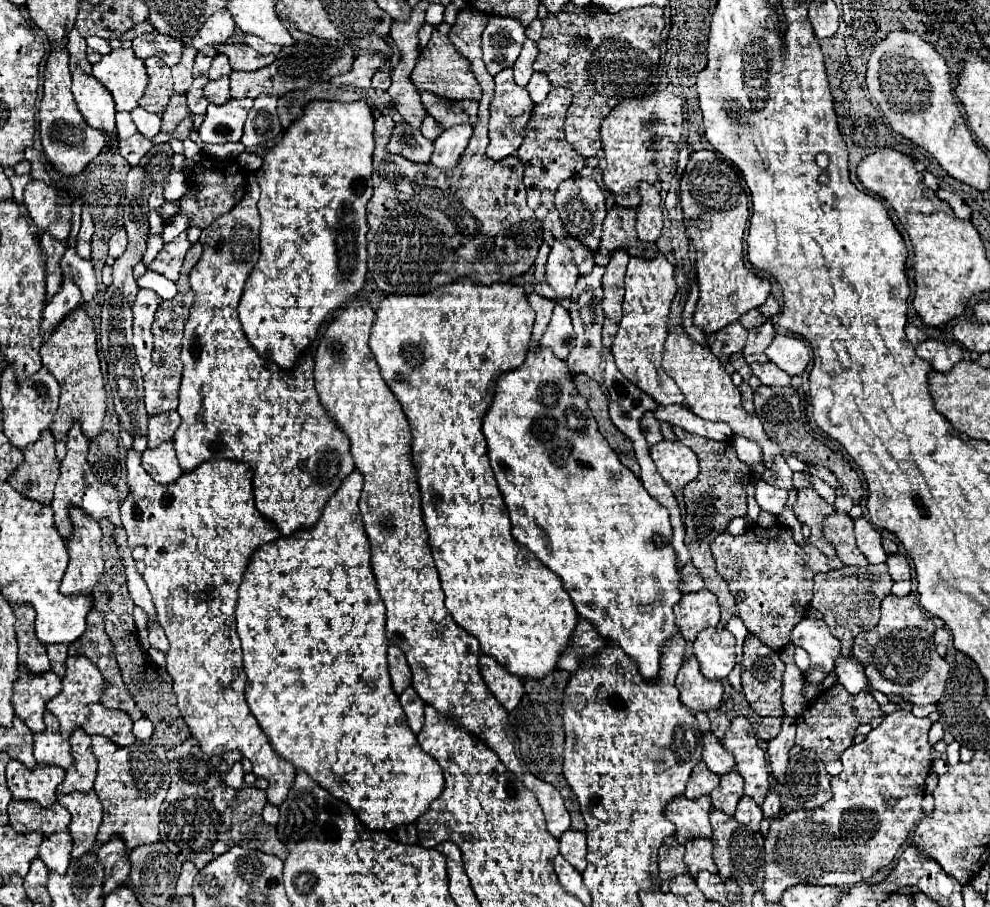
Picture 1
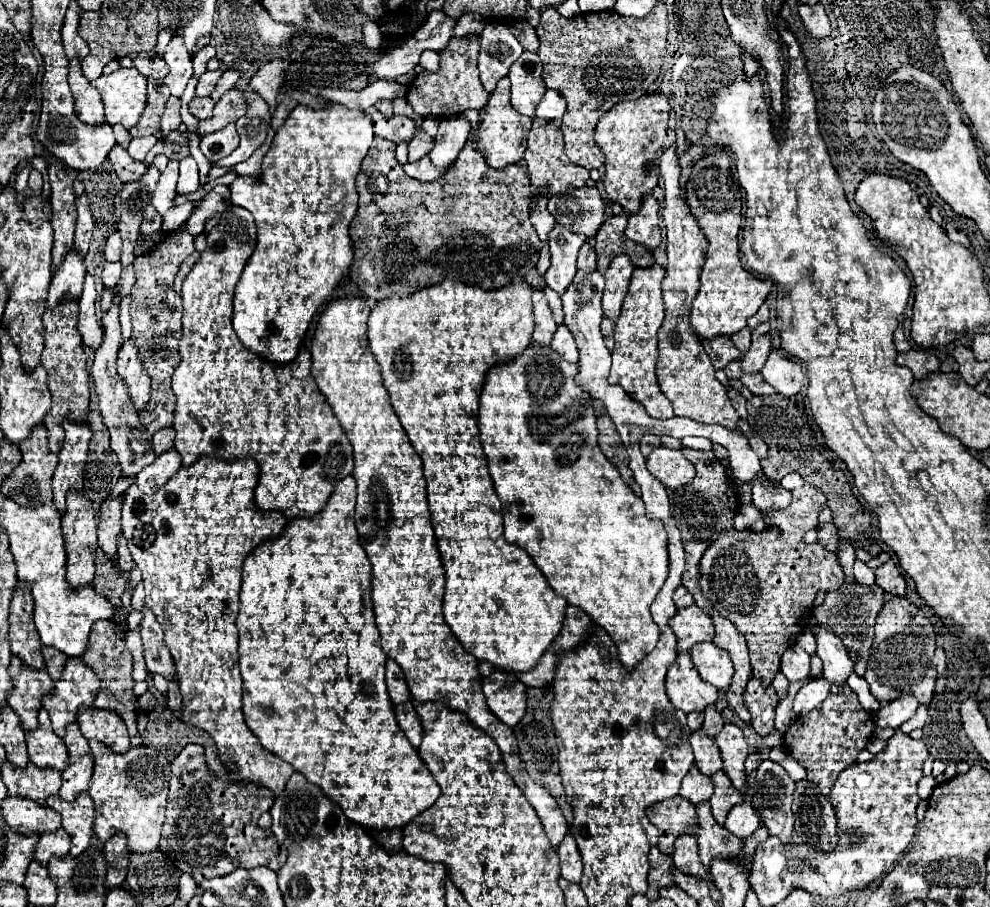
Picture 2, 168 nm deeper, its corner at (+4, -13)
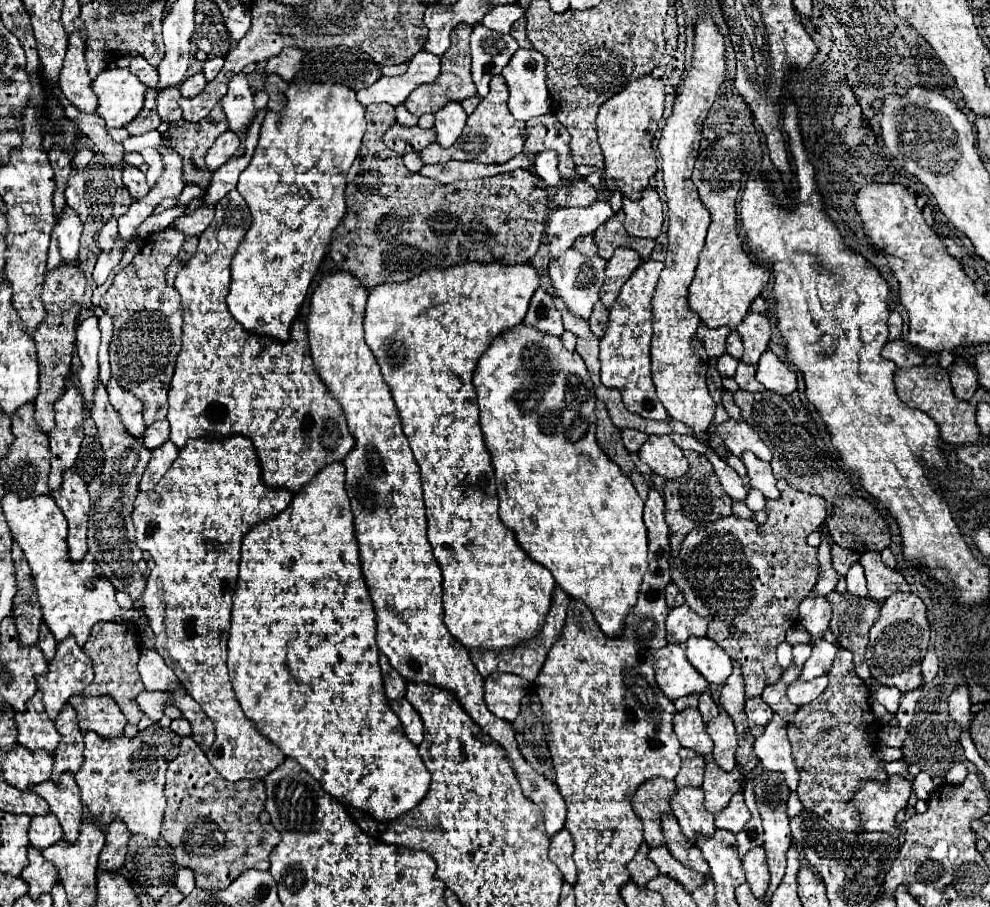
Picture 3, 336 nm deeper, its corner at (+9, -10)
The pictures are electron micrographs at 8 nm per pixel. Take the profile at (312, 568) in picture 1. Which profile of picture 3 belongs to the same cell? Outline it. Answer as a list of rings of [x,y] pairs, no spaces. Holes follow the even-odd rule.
[[[341,463],[325,465],[301,491],[297,491],[285,511],[281,511],[273,519],[265,519],[245,535],[243,547],[241,547],[241,563],[239,563],[239,579],[237,589],[233,593],[233,611],[231,611],[231,635],[227,641],[227,667],[233,683],[233,691],[237,695],[237,701],[243,707],[243,713],[255,723],[255,727],[269,737],[273,743],[279,745],[279,749],[293,757],[313,779],[317,779],[329,795],[335,799],[341,799],[343,805],[357,807],[361,811],[371,813],[377,821],[393,821],[413,809],[421,799],[427,795],[431,775],[427,767],[423,765],[417,745],[409,743],[409,739],[403,733],[401,721],[391,711],[387,697],[383,693],[383,677],[379,671],[379,647],[375,641],[375,613],[373,603],[367,593],[367,585],[363,581],[363,573],[359,567],[359,545],[355,541],[355,527],[353,527],[353,513],[349,505],[349,497],[345,493],[345,467]]]

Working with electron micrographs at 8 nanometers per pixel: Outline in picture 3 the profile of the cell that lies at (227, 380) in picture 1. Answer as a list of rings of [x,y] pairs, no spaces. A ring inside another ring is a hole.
[[[237,189],[229,191],[219,203],[217,203],[217,209],[215,209],[215,219],[211,221],[211,225],[201,233],[199,237],[199,247],[195,251],[195,255],[183,265],[183,269],[177,273],[177,279],[175,279],[175,289],[179,291],[181,295],[181,303],[183,303],[183,347],[181,347],[181,353],[177,357],[177,367],[175,367],[175,375],[173,375],[173,381],[171,381],[171,389],[169,389],[169,413],[167,413],[167,421],[171,425],[171,441],[181,449],[187,439],[195,439],[195,437],[229,437],[229,435],[245,435],[253,441],[255,449],[257,449],[257,455],[259,455],[259,461],[261,461],[261,469],[263,469],[263,479],[269,487],[285,487],[289,491],[297,491],[301,489],[305,483],[309,483],[317,471],[333,461],[343,461],[345,455],[349,453],[349,449],[353,449],[355,441],[353,437],[349,435],[347,431],[347,423],[345,423],[345,415],[343,415],[343,409],[341,405],[333,399],[331,391],[325,387],[325,383],[319,379],[315,367],[313,367],[313,359],[311,359],[311,353],[309,353],[309,343],[307,343],[307,327],[305,327],[305,321],[301,317],[295,319],[295,329],[291,329],[291,335],[289,335],[289,341],[277,341],[277,339],[271,339],[267,335],[255,335],[255,333],[249,333],[245,331],[235,319],[233,315],[229,313],[227,309],[227,303],[225,303],[225,297],[229,293],[229,263],[241,243],[241,239],[245,237],[247,229],[251,225],[251,213],[249,213],[249,207],[245,203],[245,199],[241,197],[241,193]]]

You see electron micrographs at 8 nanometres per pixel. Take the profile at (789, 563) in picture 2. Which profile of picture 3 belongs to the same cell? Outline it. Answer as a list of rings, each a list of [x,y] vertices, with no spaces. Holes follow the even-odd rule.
[[[789,487],[779,499],[767,500],[767,523],[761,525],[759,531],[749,519],[739,519],[735,515],[719,517],[707,527],[689,531],[681,543],[679,555],[671,559],[671,581],[681,589],[687,605],[709,621],[707,637],[727,651],[731,659],[739,661],[747,699],[761,695],[767,685],[775,685],[783,675],[775,649],[785,641],[785,633],[797,625],[797,607],[819,581],[817,549],[807,545],[805,537],[825,521],[825,509],[825,501],[819,495],[805,495],[803,491]]]

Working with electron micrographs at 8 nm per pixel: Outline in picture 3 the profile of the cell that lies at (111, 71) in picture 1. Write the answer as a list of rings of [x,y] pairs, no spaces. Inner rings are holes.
[[[105,69],[93,81],[97,95],[97,115],[105,119],[107,129],[125,127],[143,109],[147,87],[127,69]]]

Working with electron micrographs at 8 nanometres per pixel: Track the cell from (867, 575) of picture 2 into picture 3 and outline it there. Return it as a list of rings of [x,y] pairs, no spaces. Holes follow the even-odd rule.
[[[855,563],[855,565],[849,569],[845,581],[847,581],[847,591],[849,591],[851,595],[859,595],[859,597],[865,597],[865,595],[867,595],[865,573],[863,573],[863,567],[861,567],[859,563]]]

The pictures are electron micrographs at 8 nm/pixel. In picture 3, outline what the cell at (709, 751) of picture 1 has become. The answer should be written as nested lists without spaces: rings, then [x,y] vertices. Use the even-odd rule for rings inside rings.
[[[693,707],[685,711],[677,711],[673,717],[673,729],[681,741],[681,747],[693,749],[699,755],[709,755],[711,753],[711,737],[705,731],[705,723],[701,719],[701,713]]]

